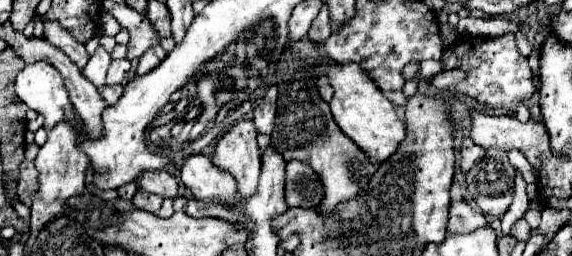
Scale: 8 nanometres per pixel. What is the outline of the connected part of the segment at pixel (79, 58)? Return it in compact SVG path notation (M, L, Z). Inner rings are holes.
M41 17L41 21L43 21L45 39L47 39L51 45L63 49L63 51L71 57L71 61L73 61L79 69L83 69L85 63L87 63L87 59L89 59L89 55L87 55L87 51L85 51L85 45L79 43L59 21L55 21L55 19L45 19L45 17Z

